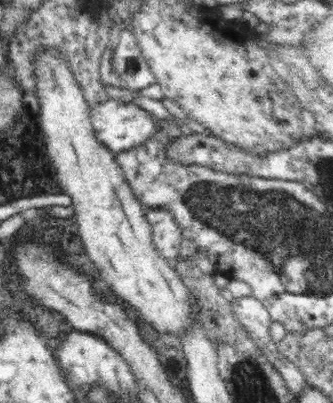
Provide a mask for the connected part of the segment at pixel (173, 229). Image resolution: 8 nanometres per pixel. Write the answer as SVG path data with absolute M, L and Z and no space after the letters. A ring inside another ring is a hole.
M146 208L146 219L152 227L152 239L160 255L166 259L183 256L181 242L182 229L176 223L174 215L164 209Z

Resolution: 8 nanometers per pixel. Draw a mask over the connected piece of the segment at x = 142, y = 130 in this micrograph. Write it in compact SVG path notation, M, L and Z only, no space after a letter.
M109 99L102 104L93 104L90 121L98 141L115 154L146 142L158 130L158 121L152 113L121 100Z

